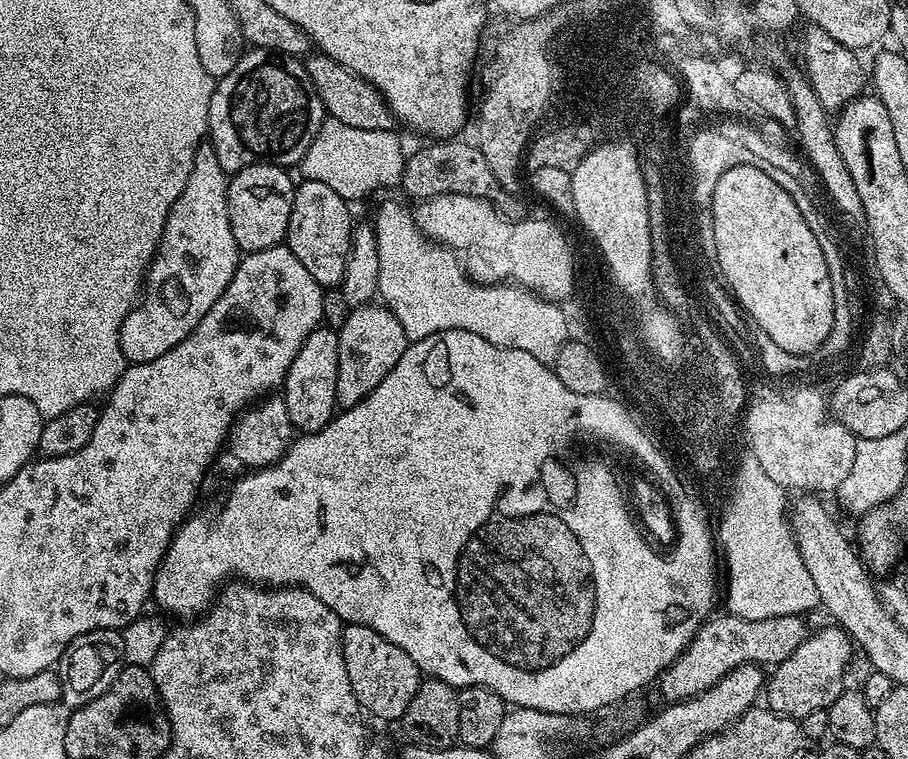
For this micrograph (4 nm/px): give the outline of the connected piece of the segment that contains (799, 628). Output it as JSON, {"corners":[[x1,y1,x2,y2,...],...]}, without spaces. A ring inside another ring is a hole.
{"corners":[[731,614,713,615,704,621,696,637,686,646,686,650,658,677,660,692,665,701,679,702,697,696,714,685,727,672,734,672,744,664,757,666,775,666,786,662,802,642,806,642,810,635,810,627,803,615,779,616,778,618,762,618,761,620,747,620]]}

